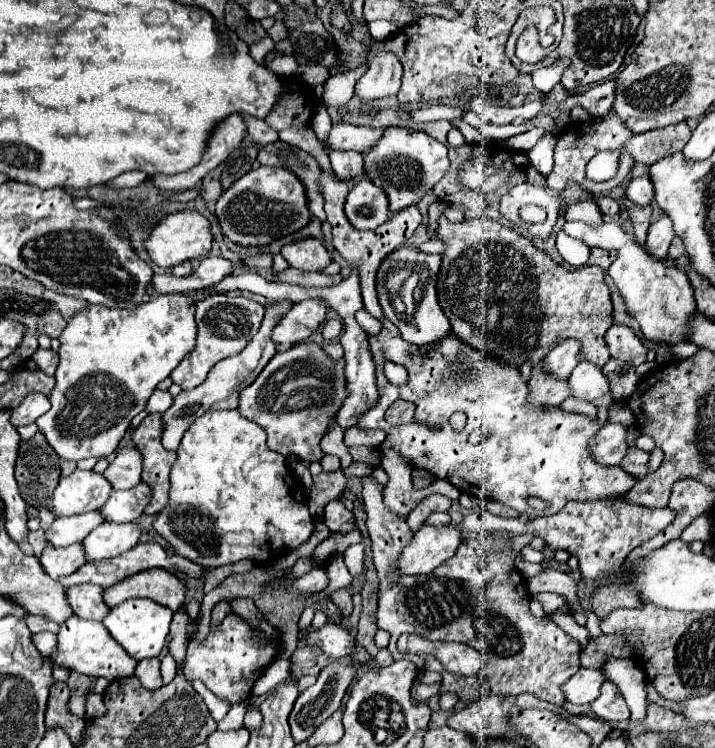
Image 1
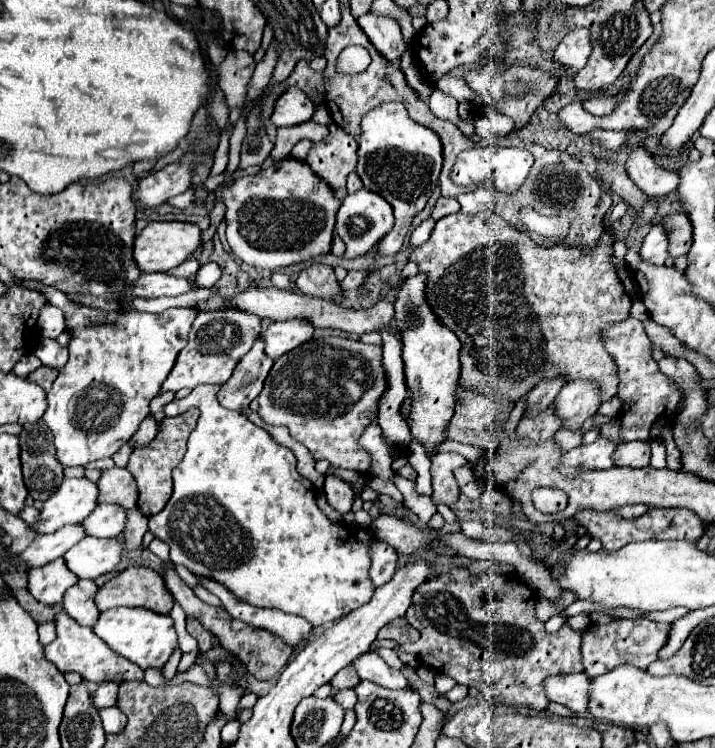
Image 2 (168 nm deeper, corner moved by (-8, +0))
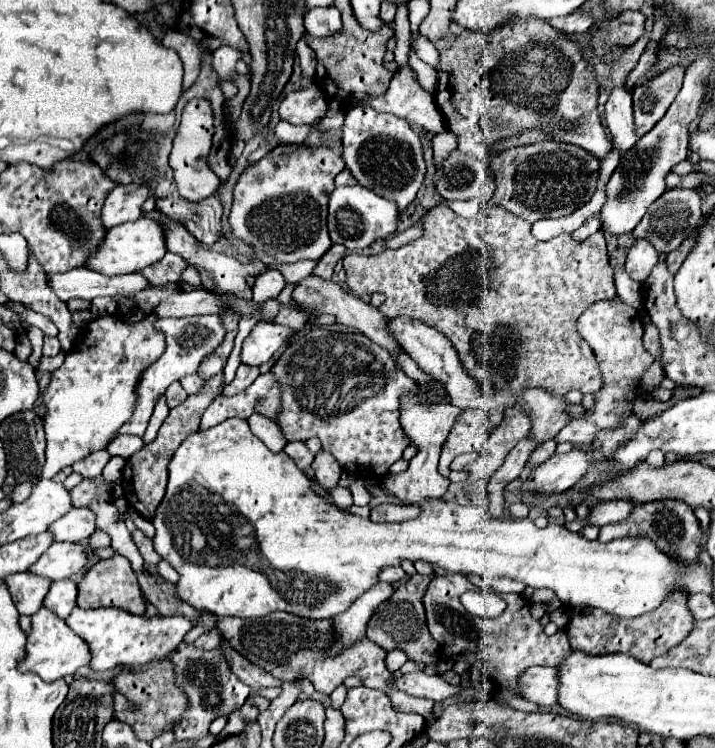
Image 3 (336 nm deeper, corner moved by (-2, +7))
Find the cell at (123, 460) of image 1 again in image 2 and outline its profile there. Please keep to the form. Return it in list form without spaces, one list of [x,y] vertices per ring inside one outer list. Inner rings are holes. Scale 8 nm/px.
[[[110,468],[102,472],[102,478],[98,480],[100,488],[100,502],[110,502],[110,504],[122,504],[126,508],[136,508],[136,480],[128,472],[128,468]]]

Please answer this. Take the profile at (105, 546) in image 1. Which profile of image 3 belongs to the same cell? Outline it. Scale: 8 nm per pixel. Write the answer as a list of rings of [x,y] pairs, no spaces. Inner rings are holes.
[[[52,543],[50,549],[34,565],[30,565],[28,573],[46,577],[54,583],[82,571],[86,561],[86,549],[80,543]]]

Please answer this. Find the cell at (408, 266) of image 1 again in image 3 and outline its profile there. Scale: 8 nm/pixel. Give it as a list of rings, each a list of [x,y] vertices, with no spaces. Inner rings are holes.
[[[422,389],[422,395],[426,395],[426,399],[432,399],[424,407],[416,403],[414,395],[402,397],[402,417],[400,417],[402,429],[410,437],[412,445],[418,447],[418,455],[410,461],[408,471],[384,479],[384,487],[388,491],[392,491],[404,505],[414,505],[414,503],[418,503],[422,499],[432,499],[432,497],[438,499],[438,497],[442,497],[446,493],[450,481],[438,473],[438,457],[440,457],[442,443],[446,441],[450,429],[454,427],[454,423],[458,421],[460,413],[462,413],[452,403],[442,403],[442,399],[436,393],[432,393],[430,389]]]

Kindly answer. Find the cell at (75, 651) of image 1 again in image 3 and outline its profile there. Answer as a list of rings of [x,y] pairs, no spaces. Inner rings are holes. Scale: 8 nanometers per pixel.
[[[44,607],[32,615],[32,629],[26,633],[26,657],[18,663],[18,671],[38,673],[42,681],[50,683],[50,681],[62,679],[68,673],[76,673],[88,661],[90,661],[90,651],[86,641],[76,637],[72,629],[68,629],[58,615],[50,613]]]

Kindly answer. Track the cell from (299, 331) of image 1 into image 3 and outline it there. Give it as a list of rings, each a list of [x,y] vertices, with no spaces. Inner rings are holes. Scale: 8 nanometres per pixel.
[[[260,321],[242,343],[240,363],[258,367],[270,361],[272,355],[278,351],[278,347],[284,345],[290,337],[292,337],[290,329],[272,321]]]

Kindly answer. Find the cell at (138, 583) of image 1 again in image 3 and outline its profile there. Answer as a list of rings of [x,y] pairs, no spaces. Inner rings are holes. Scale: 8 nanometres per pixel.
[[[114,555],[106,561],[98,561],[96,565],[92,565],[82,581],[78,583],[78,599],[76,605],[80,609],[98,609],[98,607],[116,607],[122,611],[128,611],[132,615],[144,615],[144,601],[142,601],[142,591],[138,587],[136,575],[130,567],[130,561],[122,555]]]

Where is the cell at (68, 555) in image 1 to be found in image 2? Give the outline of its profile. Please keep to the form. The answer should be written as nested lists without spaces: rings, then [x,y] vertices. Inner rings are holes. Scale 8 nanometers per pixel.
[[[64,558],[52,560],[52,564],[46,564],[44,568],[32,568],[28,572],[28,592],[44,604],[62,602],[64,592],[76,582],[76,576],[64,568]]]

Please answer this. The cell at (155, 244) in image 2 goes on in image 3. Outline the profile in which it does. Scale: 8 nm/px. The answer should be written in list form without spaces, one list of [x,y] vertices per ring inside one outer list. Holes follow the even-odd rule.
[[[140,217],[134,223],[126,223],[126,225],[116,225],[114,229],[110,229],[106,233],[106,237],[102,239],[102,245],[98,249],[94,249],[94,253],[88,257],[88,261],[84,263],[86,269],[114,277],[114,275],[122,275],[122,273],[138,273],[140,269],[160,261],[166,255],[166,245],[164,245],[164,229],[148,217]]]

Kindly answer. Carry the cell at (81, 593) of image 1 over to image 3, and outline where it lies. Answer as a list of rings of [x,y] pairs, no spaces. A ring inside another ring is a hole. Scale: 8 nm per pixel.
[[[70,579],[66,581],[56,581],[50,585],[46,597],[44,597],[44,607],[54,611],[58,617],[66,619],[70,615],[70,611],[76,607],[76,583],[72,583]]]

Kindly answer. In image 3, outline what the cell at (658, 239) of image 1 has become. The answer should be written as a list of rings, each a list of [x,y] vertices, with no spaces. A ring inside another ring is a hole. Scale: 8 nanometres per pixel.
[[[644,239],[634,241],[626,257],[626,273],[634,279],[644,283],[646,277],[652,273],[654,265],[658,263],[658,251]]]

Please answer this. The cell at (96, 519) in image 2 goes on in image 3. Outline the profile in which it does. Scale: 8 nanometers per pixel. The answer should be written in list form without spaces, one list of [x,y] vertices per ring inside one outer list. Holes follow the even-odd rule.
[[[70,509],[64,517],[60,517],[54,525],[48,529],[54,535],[54,541],[70,541],[70,543],[82,543],[82,539],[90,537],[96,531],[94,525],[94,513],[90,509]]]

